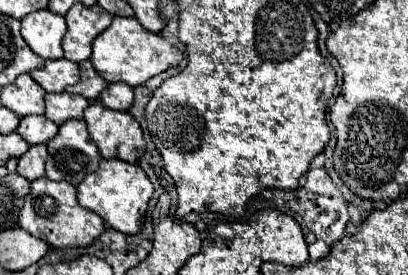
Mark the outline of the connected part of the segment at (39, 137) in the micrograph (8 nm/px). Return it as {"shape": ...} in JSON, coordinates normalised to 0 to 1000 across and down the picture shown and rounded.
{"shape":[[[59,422],[39,473],[69,524],[118,516],[142,480],[142,458],[123,444],[113,422]]]}

